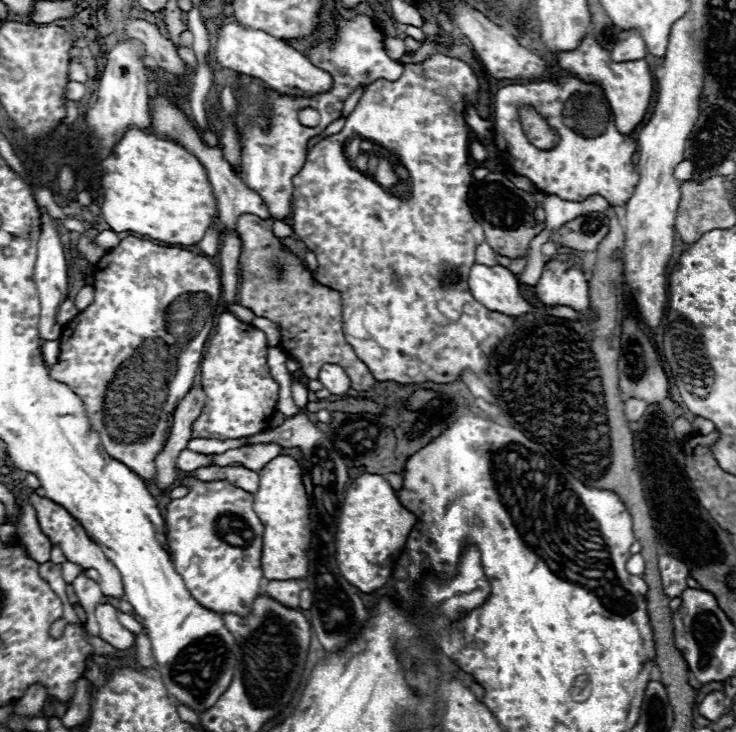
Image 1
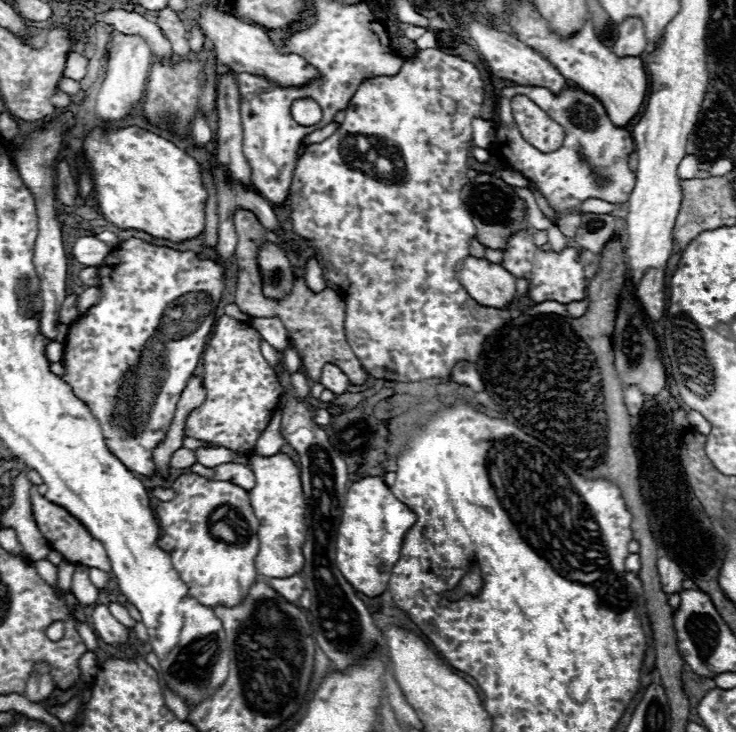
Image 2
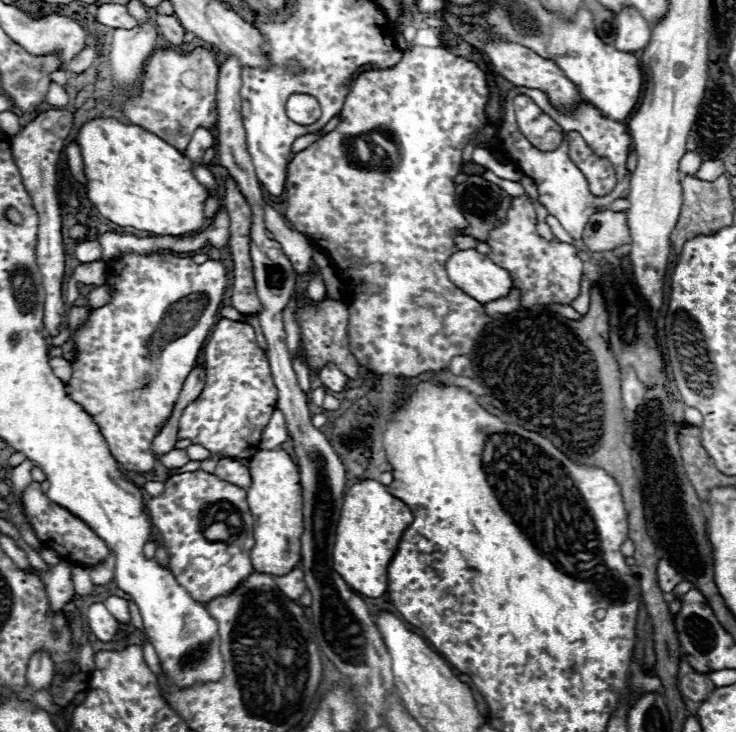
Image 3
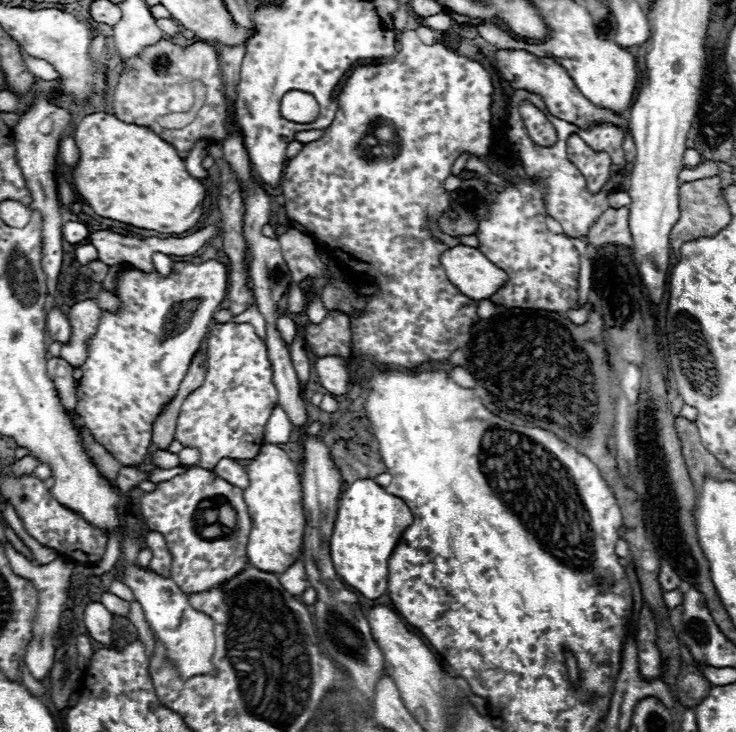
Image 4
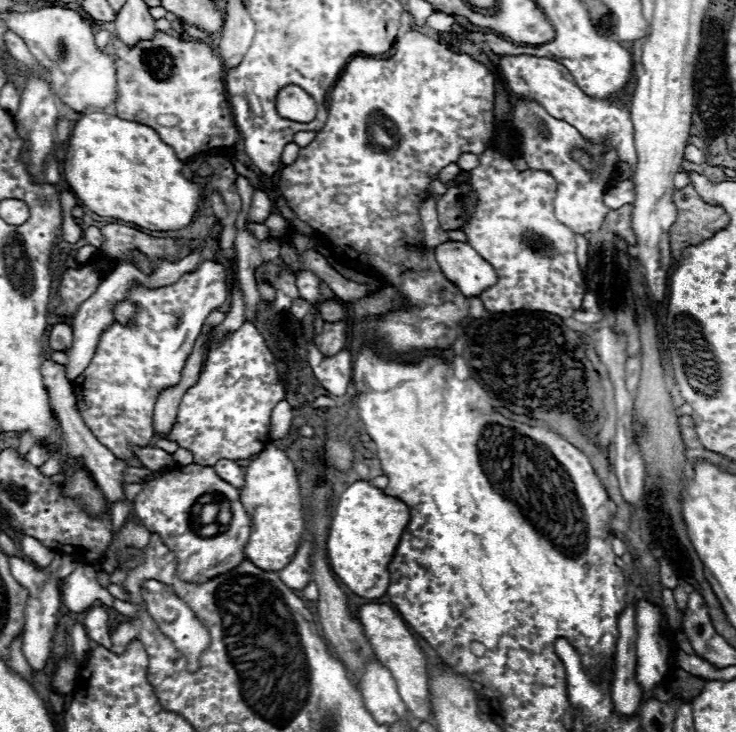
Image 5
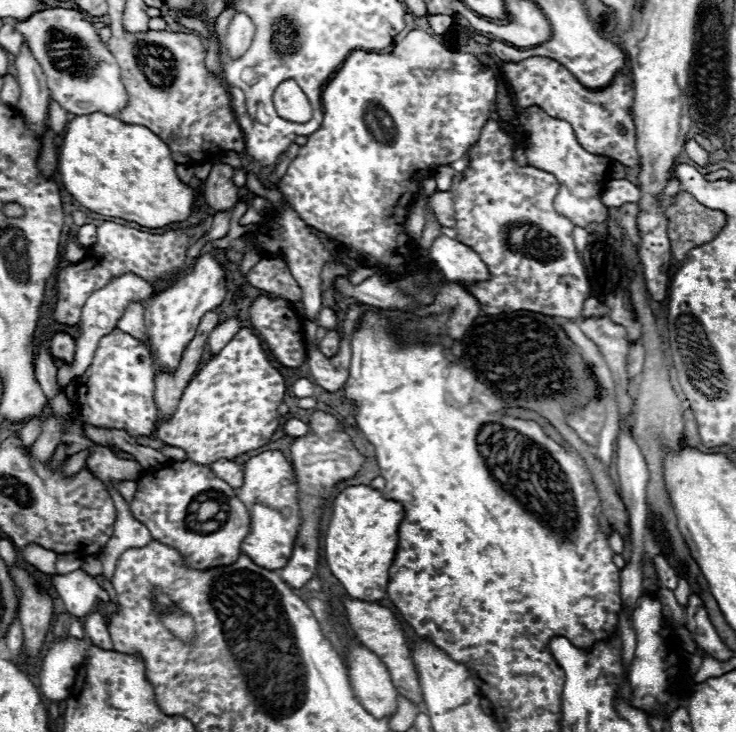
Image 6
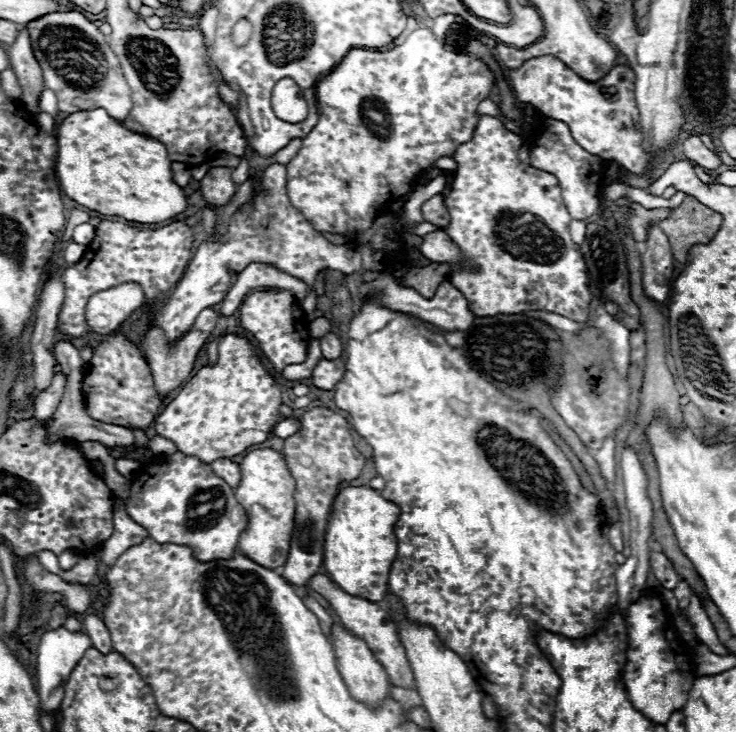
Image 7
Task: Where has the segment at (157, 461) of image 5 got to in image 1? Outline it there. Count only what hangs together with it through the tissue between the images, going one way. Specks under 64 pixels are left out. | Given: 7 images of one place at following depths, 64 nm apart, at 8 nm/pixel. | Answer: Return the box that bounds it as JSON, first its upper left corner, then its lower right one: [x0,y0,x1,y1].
[176,450,210,472]

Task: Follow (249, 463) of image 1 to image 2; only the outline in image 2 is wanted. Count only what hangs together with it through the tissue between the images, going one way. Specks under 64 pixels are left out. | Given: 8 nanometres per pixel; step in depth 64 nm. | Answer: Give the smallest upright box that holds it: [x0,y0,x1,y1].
[194,410,284,466]

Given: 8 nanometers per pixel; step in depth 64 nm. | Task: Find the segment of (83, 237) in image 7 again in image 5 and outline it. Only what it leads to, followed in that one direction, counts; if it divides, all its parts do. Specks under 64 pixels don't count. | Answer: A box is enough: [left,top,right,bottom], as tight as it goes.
[82,226,102,246]

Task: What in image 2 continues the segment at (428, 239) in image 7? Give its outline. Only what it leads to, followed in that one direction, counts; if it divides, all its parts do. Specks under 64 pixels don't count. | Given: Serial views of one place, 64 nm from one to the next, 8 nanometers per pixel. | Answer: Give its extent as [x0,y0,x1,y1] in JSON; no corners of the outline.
[458,256,516,308]

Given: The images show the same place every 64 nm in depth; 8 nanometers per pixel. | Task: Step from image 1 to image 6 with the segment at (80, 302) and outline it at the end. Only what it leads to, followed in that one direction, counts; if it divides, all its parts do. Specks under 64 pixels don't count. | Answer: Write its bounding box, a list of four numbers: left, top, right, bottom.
[118,302,148,342]

